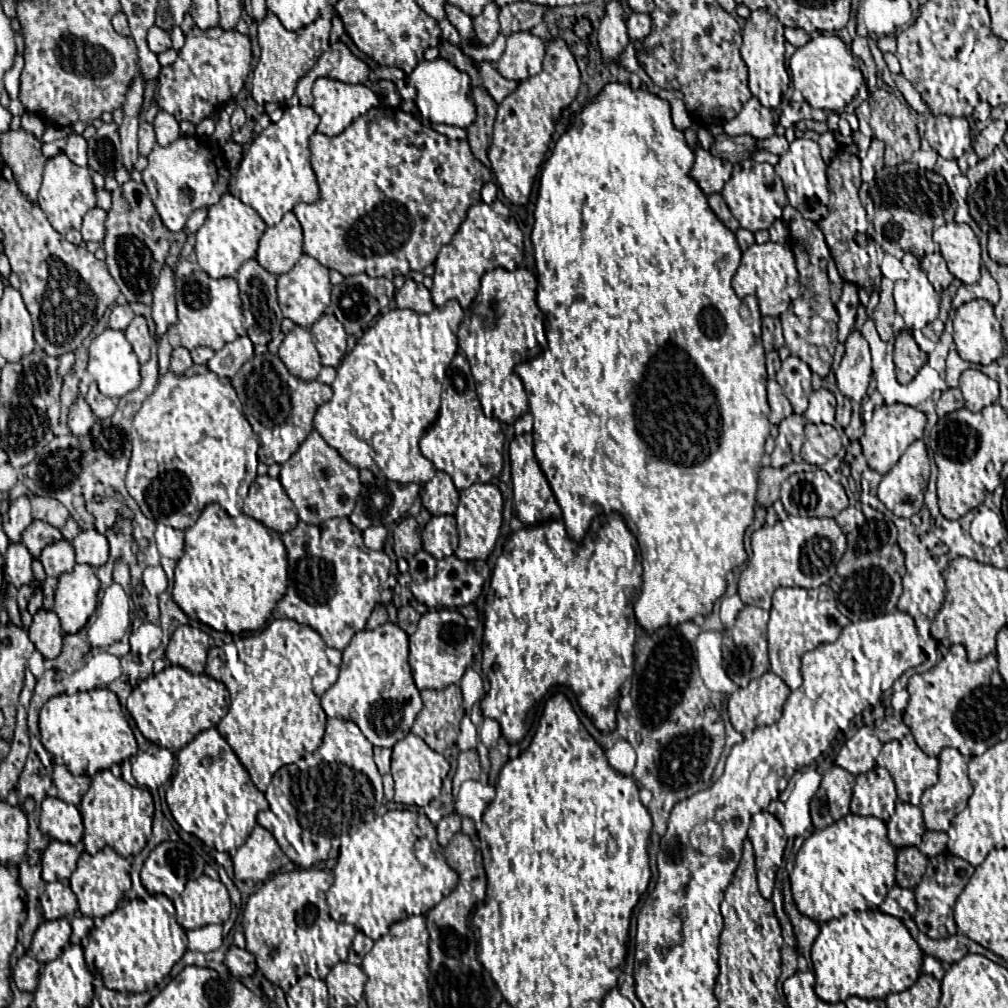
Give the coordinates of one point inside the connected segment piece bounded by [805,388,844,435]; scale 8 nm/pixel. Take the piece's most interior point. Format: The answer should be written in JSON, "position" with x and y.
{"position":[821,409]}

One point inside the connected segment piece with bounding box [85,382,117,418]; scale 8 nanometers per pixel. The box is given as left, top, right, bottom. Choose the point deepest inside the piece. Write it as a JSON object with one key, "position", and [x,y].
{"position":[103,406]}

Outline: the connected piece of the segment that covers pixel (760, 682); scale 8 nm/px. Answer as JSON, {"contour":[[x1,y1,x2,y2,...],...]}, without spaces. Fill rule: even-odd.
{"contour":[[765,672,761,678,751,680,749,686,739,688,729,698,727,712,733,728,745,732,775,724,781,718,781,706,789,692,785,682,773,672]]}

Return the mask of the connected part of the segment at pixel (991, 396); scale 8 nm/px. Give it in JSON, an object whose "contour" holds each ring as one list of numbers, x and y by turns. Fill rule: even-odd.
{"contour":[[965,370,959,388,965,398,965,408,971,412,979,412,989,404,995,404,999,398,999,384,981,370]]}

